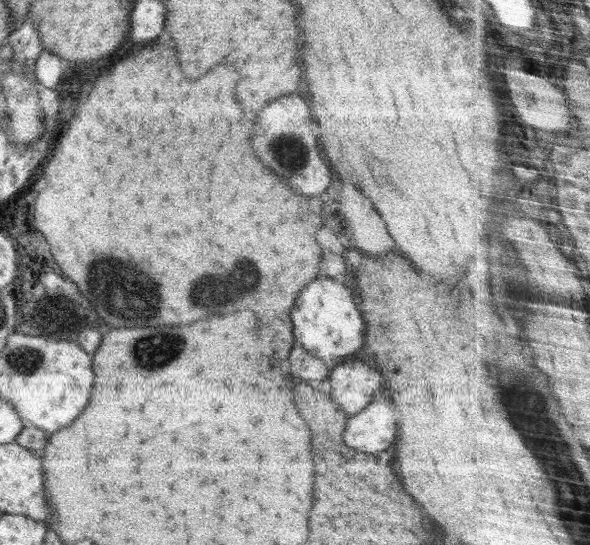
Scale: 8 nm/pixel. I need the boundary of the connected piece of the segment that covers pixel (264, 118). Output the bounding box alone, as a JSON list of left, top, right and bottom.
[252,96,333,196]

